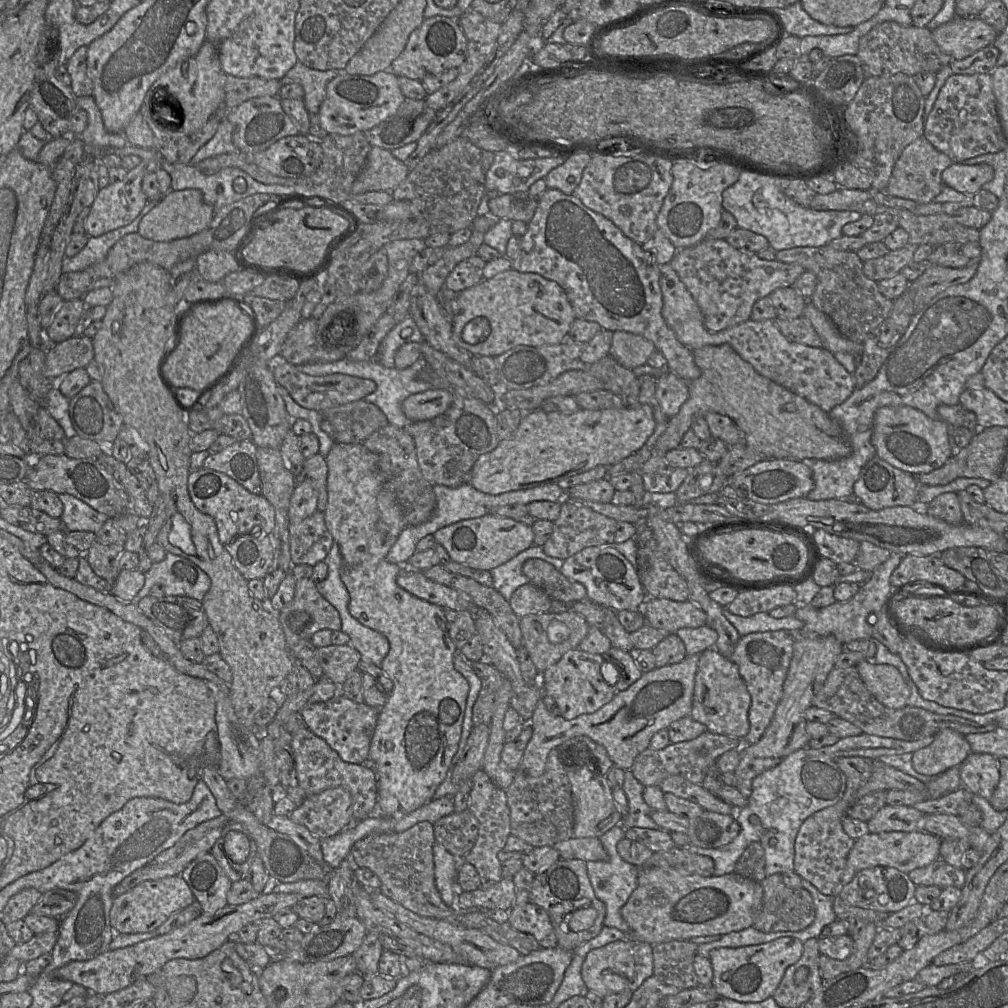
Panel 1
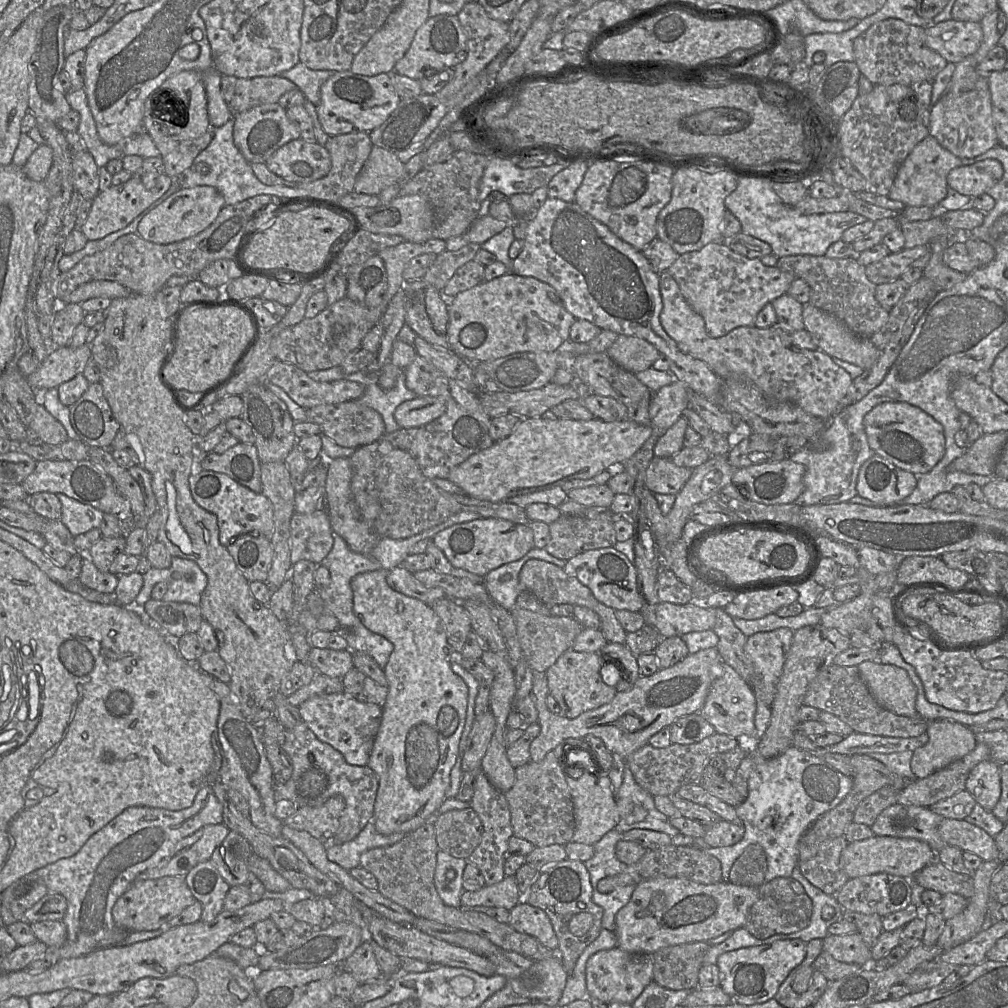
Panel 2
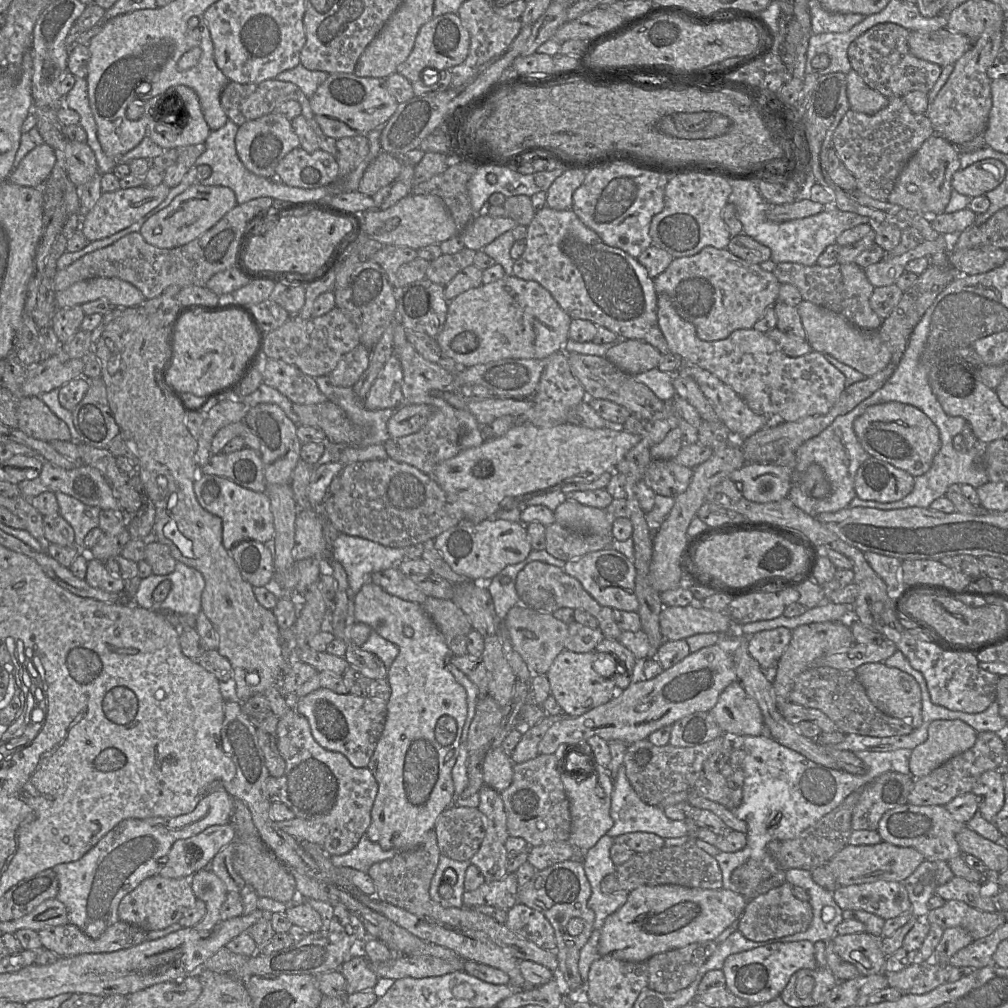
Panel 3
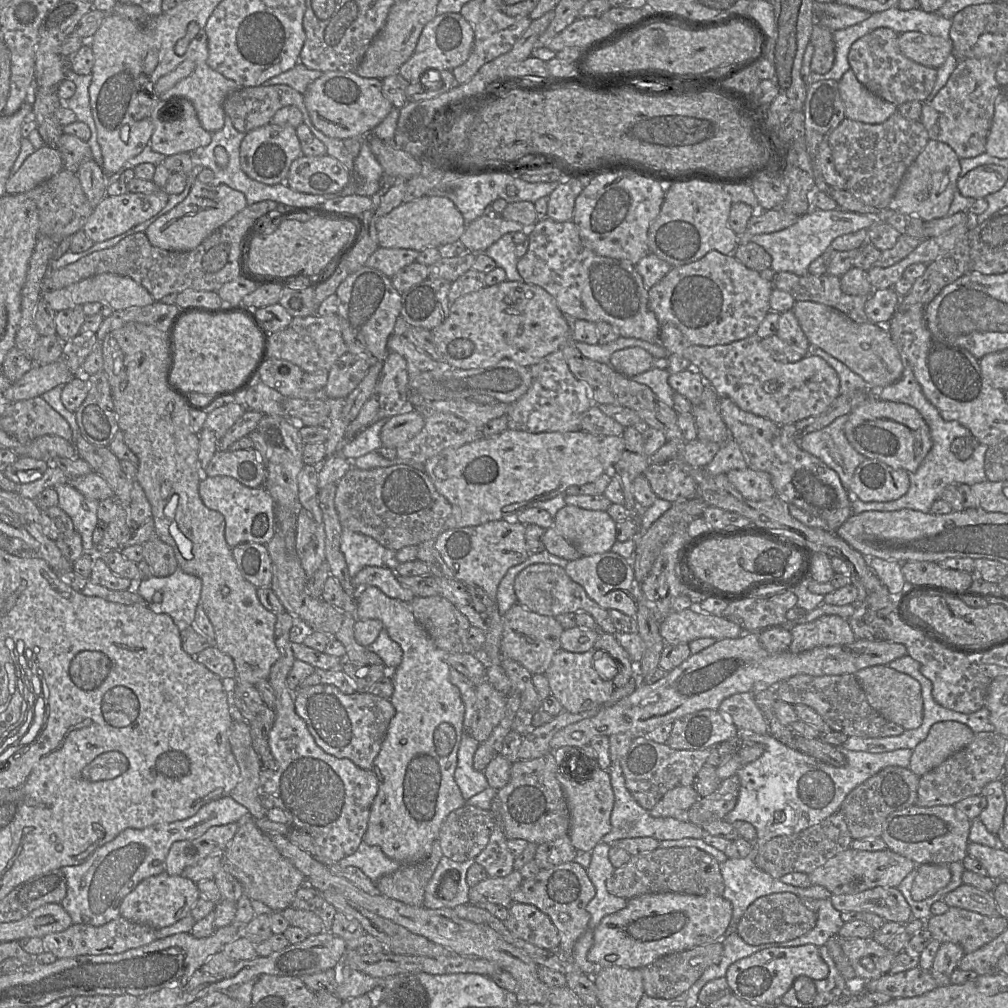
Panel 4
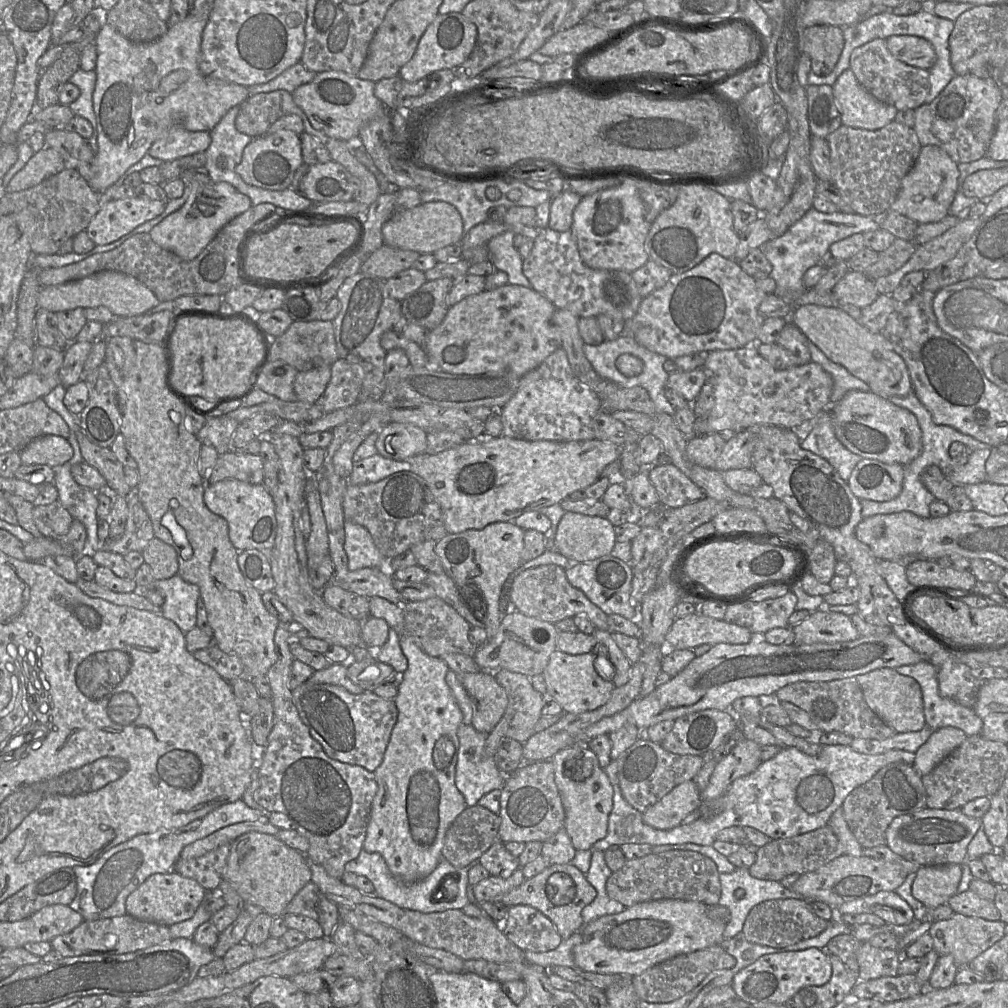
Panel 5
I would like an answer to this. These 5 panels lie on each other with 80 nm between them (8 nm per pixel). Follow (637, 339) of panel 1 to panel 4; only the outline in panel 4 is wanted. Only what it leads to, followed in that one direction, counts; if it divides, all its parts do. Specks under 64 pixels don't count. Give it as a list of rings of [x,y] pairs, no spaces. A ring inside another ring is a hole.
[[[629,347],[615,351],[610,365],[622,375],[631,378],[642,374],[655,366],[654,357],[641,347]]]

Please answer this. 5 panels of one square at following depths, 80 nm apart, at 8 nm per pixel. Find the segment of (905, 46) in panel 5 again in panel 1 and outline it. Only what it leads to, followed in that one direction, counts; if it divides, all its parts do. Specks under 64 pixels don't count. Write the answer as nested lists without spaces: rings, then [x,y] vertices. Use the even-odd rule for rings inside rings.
[[[954,17],[932,30],[932,37],[939,48],[956,60],[993,44],[998,35],[980,17]]]

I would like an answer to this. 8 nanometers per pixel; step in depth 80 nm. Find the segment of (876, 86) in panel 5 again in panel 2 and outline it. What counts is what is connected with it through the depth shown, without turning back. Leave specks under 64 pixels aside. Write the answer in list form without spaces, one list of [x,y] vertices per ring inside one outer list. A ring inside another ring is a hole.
[[[896,18],[879,21],[860,34],[853,43],[855,62],[874,85],[902,84],[911,86],[918,81],[934,81],[948,63],[926,45],[925,28],[909,25]]]

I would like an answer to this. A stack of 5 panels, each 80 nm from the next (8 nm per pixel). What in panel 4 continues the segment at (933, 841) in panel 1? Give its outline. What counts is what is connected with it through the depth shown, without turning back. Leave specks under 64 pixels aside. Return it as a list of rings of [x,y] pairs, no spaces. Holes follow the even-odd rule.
[[[850,847],[808,875],[811,885],[825,887],[832,895],[857,894],[875,887],[897,888],[916,867],[912,860],[888,848],[882,851],[862,851]]]

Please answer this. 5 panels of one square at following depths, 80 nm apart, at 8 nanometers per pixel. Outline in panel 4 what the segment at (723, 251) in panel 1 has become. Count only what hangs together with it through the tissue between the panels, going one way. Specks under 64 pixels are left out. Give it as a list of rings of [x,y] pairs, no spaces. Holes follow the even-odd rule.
[[[712,250],[692,263],[672,267],[657,284],[648,290],[648,306],[661,326],[673,324],[688,340],[698,346],[730,344],[756,334],[759,325],[770,311],[772,282],[763,279],[759,272],[749,269],[732,255]]]

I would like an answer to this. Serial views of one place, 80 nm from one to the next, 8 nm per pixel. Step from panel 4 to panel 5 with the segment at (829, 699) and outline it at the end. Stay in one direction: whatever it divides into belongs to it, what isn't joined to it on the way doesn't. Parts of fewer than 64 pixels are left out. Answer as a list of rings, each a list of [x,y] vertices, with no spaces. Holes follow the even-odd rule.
[[[856,677],[832,681],[800,681],[788,684],[775,694],[780,702],[790,702],[808,713],[823,732],[842,732],[852,738],[885,739],[897,732],[885,724],[868,706]]]

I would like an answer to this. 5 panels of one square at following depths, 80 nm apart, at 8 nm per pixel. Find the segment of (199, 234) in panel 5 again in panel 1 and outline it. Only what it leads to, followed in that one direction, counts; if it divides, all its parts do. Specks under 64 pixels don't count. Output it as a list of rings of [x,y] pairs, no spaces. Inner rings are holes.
[[[198,189],[170,190],[140,221],[137,233],[156,242],[168,242],[192,236],[209,226],[215,214],[214,208],[203,199]]]

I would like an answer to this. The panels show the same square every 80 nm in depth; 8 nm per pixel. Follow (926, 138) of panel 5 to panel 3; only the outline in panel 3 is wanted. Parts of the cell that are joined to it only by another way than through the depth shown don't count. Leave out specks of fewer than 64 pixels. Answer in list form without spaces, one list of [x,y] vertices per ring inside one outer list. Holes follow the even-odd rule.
[[[987,28],[973,46],[955,62],[955,67],[945,85],[937,94],[926,115],[931,121],[934,135],[953,145],[962,145],[984,134],[992,107],[991,82],[987,69],[1003,47],[1003,28]]]

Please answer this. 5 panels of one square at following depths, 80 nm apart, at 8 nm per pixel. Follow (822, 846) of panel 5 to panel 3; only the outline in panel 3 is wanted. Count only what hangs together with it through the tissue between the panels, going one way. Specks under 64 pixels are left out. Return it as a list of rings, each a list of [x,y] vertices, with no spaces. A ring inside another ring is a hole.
[[[860,789],[852,792],[837,808],[804,830],[797,838],[770,841],[766,850],[776,862],[778,868],[785,872],[792,868],[812,871],[827,864],[836,853],[848,845],[852,832],[852,814],[860,793]]]

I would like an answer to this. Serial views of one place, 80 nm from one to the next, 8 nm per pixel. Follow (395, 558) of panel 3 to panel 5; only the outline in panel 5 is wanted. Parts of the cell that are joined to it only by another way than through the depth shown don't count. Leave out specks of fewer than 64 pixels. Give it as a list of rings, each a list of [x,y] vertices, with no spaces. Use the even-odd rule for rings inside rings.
[[[344,520],[344,550],[348,571],[362,568],[386,568],[386,559],[376,547],[369,531],[351,521]]]

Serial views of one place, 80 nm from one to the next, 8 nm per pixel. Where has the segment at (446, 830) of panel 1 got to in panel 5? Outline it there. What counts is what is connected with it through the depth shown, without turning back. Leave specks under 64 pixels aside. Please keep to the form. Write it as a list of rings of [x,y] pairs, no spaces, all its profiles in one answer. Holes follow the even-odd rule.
[[[478,804],[467,806],[447,829],[442,859],[457,868],[478,860],[499,839],[500,824],[497,813]]]

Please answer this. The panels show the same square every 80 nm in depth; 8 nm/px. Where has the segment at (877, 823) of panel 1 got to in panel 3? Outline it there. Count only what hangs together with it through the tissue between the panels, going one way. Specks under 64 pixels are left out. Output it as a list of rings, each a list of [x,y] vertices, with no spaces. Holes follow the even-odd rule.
[[[905,804],[887,811],[879,821],[877,832],[883,841],[920,852],[927,861],[949,861],[962,855],[956,835],[964,824],[957,821],[944,806]]]

